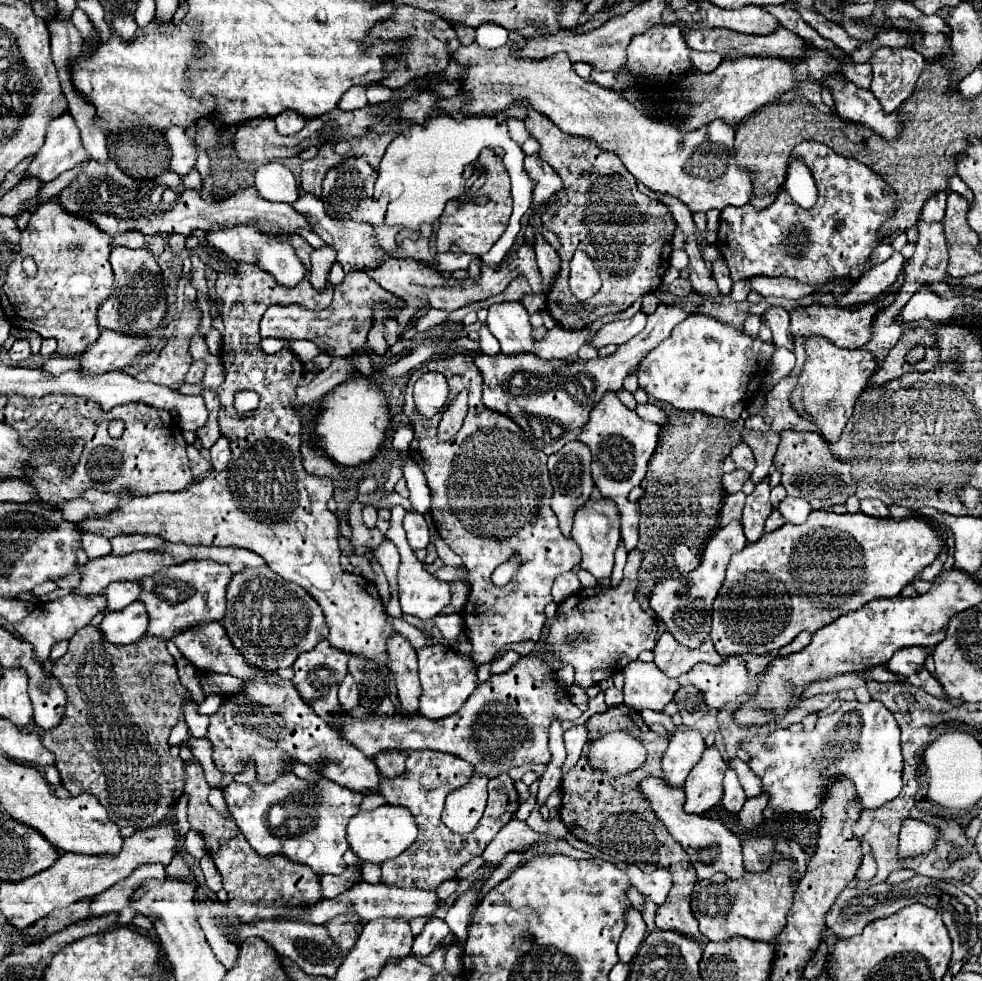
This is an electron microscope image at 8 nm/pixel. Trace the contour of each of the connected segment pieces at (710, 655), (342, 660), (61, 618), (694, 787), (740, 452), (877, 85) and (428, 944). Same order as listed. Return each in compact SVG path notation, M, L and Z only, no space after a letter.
M665 632L659 638L657 646L653 648L653 654L655 654L655 664L669 678L679 678L681 674L689 672L691 666L697 662L709 662L709 664L721 664L723 662L723 658L713 648L711 640L705 640L705 644L697 650L689 650L689 648L677 644L669 632Z
M321 640L315 650L301 654L293 664L293 670L295 670L293 684L295 684L295 688L299 690L303 700L313 708L313 712L317 716L323 716L323 720L327 720L327 722L331 722L329 718L333 714L339 714L343 710L339 700L337 700L337 688L347 674L347 660L349 660L349 654L345 654L341 650L335 650L327 640Z
M69 594L69 596L63 596L59 600L53 600L53 602L45 602L45 604L39 604L23 622L17 622L15 624L15 630L17 634L31 642L33 648L35 648L35 654L41 662L45 662L49 658L49 652L53 648L55 642L59 640L65 640L65 638L71 638L79 628L87 626L89 620L101 612L105 606L105 598L103 596L93 596L93 598L85 598L85 596L77 596L77 594Z
M715 746L705 748L703 758L687 776L685 790L685 812L687 814L705 814L723 798L723 774L727 762L721 758Z
M741 442L739 446L735 446L733 452L731 452L731 458L735 460L737 468L743 468L747 472L753 472L753 460L749 460L749 446L747 444Z
M879 48L871 66L871 92L885 112L893 112L913 94L917 78L925 68L925 58L911 48Z
M429 918L429 922L423 928L423 932L419 936L415 936L411 954L419 956L419 958L429 956L433 950L437 950L443 944L443 940L447 938L447 934L449 934L449 926L443 920Z

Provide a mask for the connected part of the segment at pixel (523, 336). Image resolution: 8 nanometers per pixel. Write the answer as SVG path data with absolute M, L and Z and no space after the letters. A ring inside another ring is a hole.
M503 302L489 306L487 328L499 340L503 354L529 352L535 344L531 336L529 314L519 302Z

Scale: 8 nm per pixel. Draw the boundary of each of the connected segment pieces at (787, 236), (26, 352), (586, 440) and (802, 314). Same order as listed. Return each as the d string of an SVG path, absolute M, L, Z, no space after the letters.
M801 142L792 151L788 164L795 158L805 161L815 179L818 199L813 208L805 210L797 206L782 185L775 202L767 210L757 212L751 204L745 204L739 208L727 206L721 212L717 248L729 266L733 282L749 280L755 276L787 276L803 284L823 286L835 276L849 276L853 266L863 266L863 272L871 268L869 256L879 244L879 228L895 212L895 192L891 186L885 184L885 180L865 164L859 164L853 158L843 158L821 142Z
M15 340L11 350L9 350L9 356L13 362L21 362L21 360L27 360L31 356L31 348L29 348L29 342L27 340Z
M607 392L601 402L591 412L591 418L587 426L583 428L579 440L591 448L591 474L595 480L595 486L599 488L603 498L609 498L617 504L619 518L621 518L621 542L625 544L625 550L631 552L637 546L637 524L639 524L639 508L637 504L627 500L627 494L641 484L647 462L657 446L661 426L655 422L641 420L633 410L625 408L615 392Z
M891 290L885 298L875 300L873 304L865 304L857 310L843 310L843 308L835 308L835 306L823 306L823 304L811 304L807 308L793 308L791 314L791 334L793 336L825 336L829 342L833 342L839 348L859 348L863 344L869 342L871 338L871 324L873 324L873 314L879 312L879 308L887 308L887 304L891 304L891 300L895 300L895 296L899 294L899 290Z

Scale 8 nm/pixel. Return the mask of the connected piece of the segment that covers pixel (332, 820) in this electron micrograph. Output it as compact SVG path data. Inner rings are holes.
M289 772L279 776L271 784L261 784L257 780L251 784L231 782L223 790L223 796L235 818L237 828L243 832L245 840L259 856L269 858L281 854L289 860L311 866L319 876L339 874L345 868L343 854L349 850L349 842L345 840L345 828L349 818L353 818L359 812L363 794L351 792L331 780L319 780L311 784L309 796L309 790L301 784L309 782ZM277 806L285 810L285 820L269 822L269 812Z

